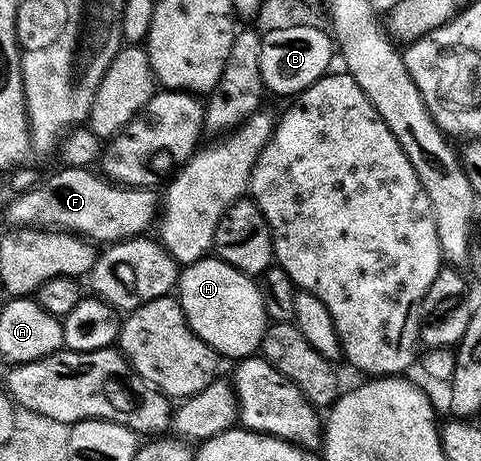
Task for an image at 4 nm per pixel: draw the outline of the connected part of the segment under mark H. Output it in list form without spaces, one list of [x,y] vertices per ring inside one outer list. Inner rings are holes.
[[[206,255],[180,270],[175,296],[181,302],[191,331],[222,358],[251,357],[260,350],[267,324],[265,294],[250,274],[231,267],[231,263],[221,261],[215,255]]]

